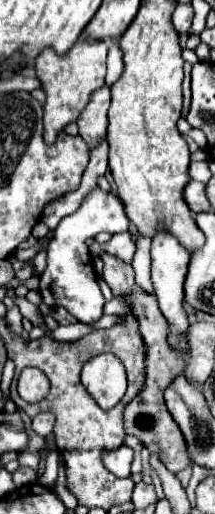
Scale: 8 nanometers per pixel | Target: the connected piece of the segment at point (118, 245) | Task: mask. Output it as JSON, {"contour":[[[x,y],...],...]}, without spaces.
{"contour":[[[125,232],[125,234],[113,234],[111,240],[105,242],[105,244],[93,242],[93,244],[89,246],[89,250],[91,250],[91,254],[95,254],[95,256],[99,256],[101,252],[105,252],[105,254],[109,254],[109,256],[119,258],[121,262],[127,260],[127,262],[131,264],[133,256],[135,256],[135,242],[131,240],[129,232]]]}

